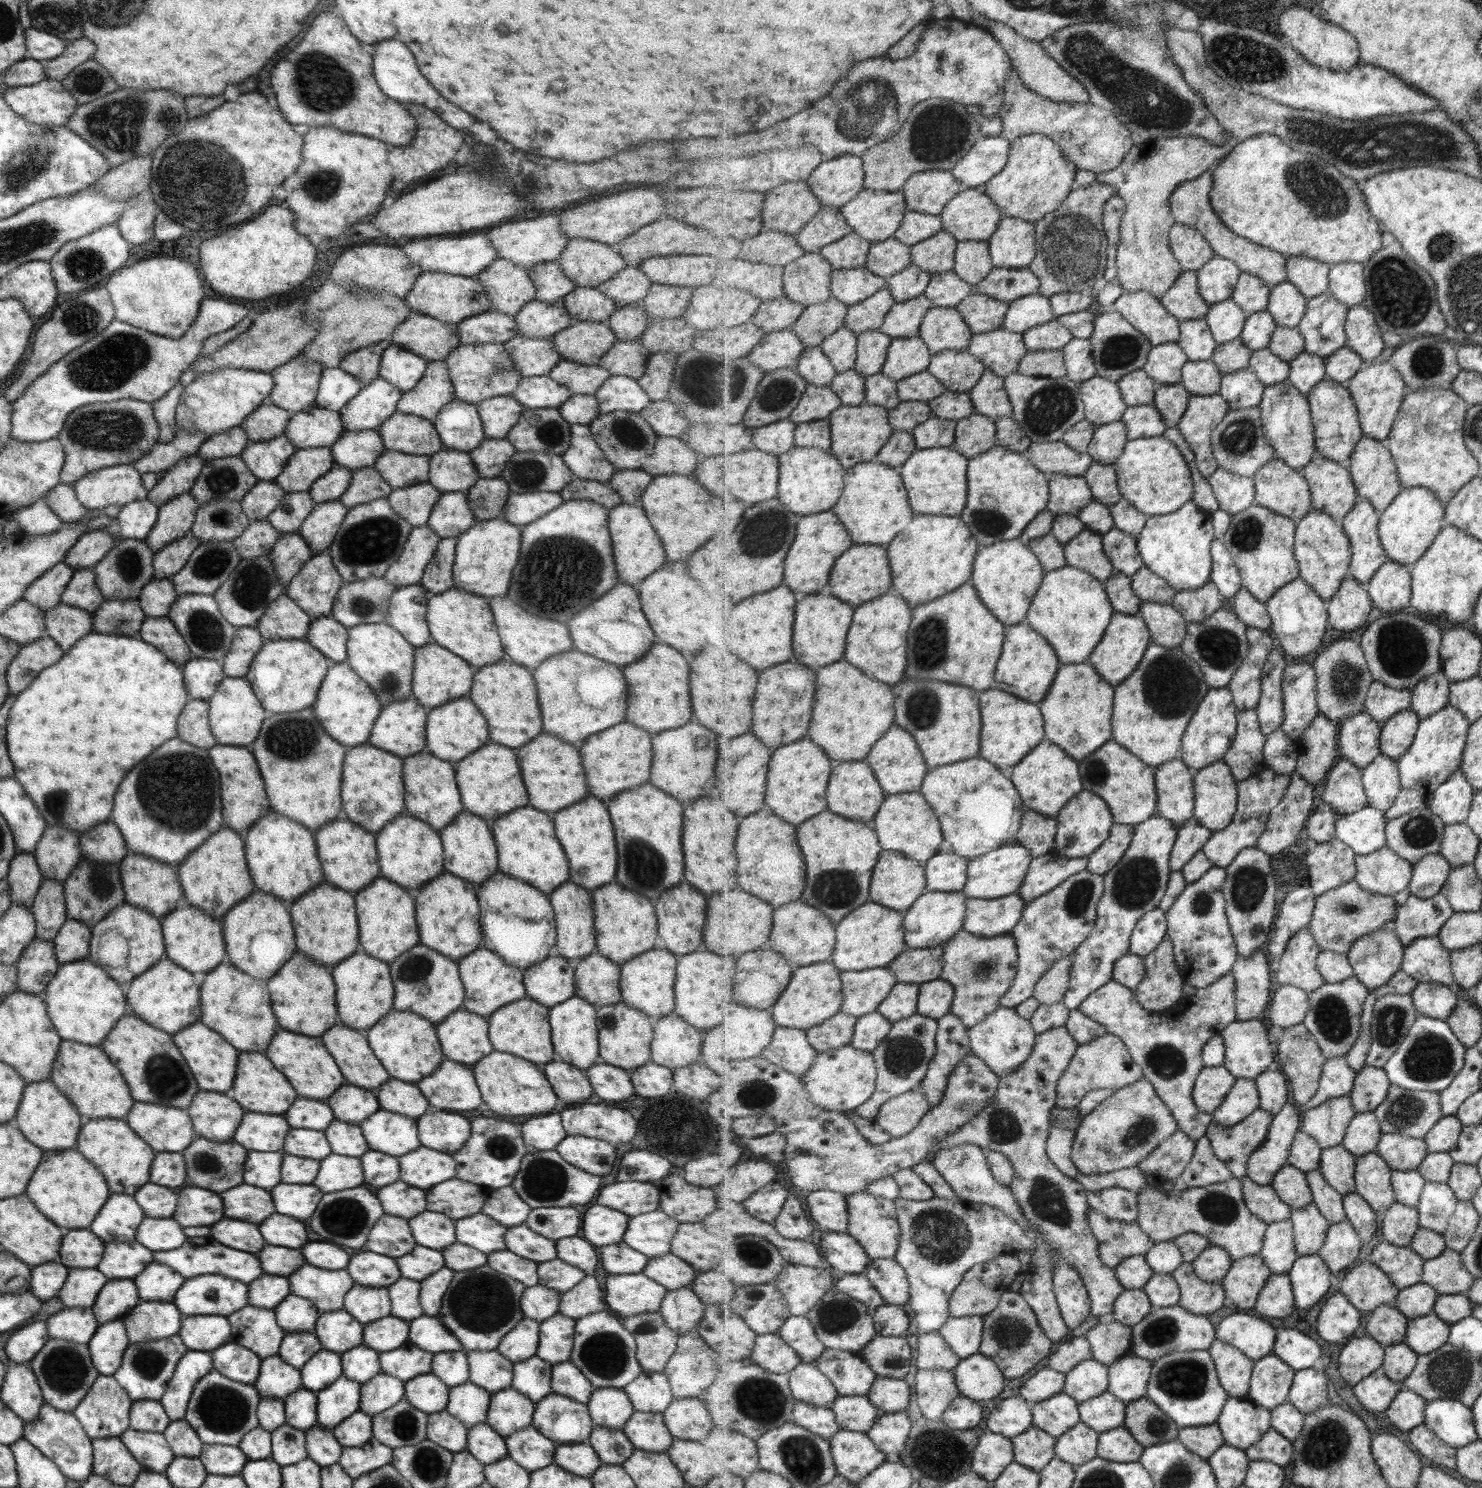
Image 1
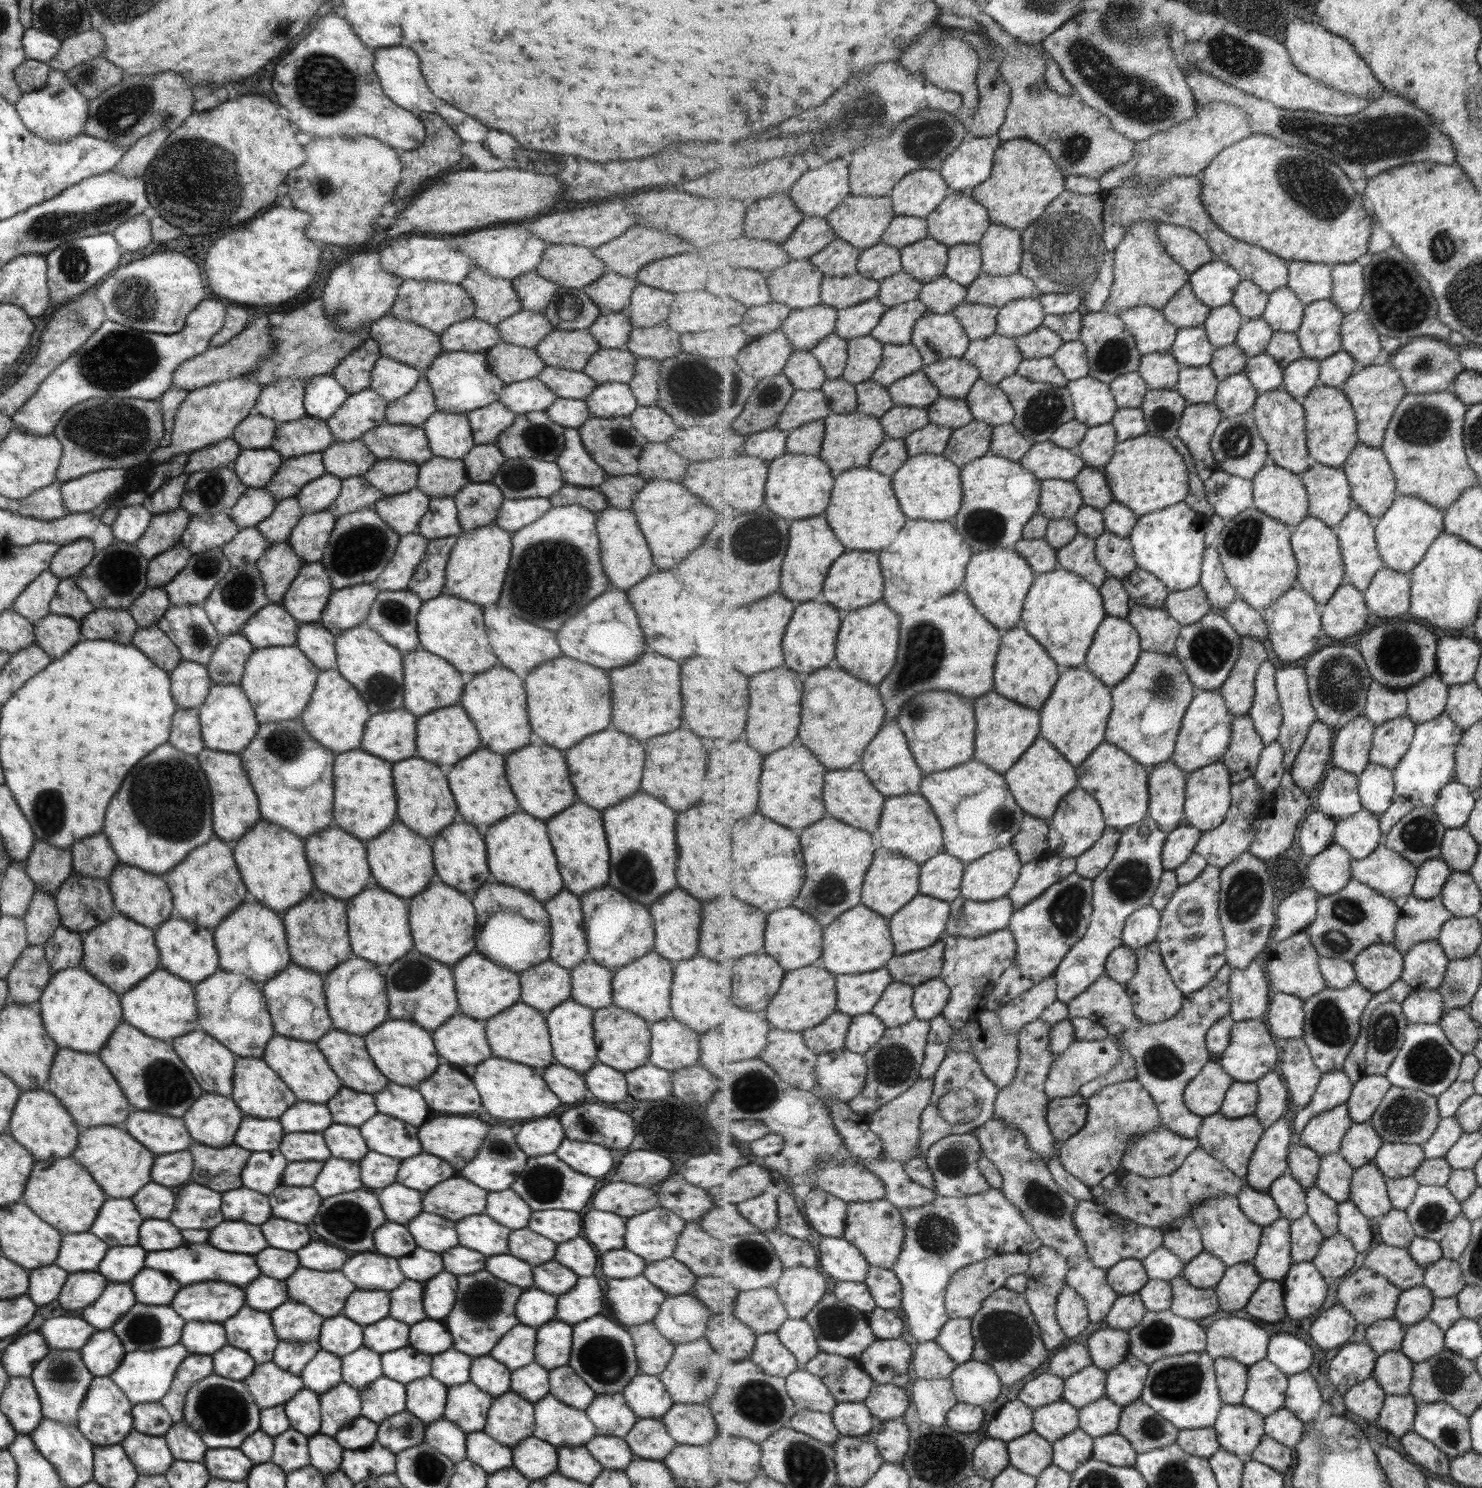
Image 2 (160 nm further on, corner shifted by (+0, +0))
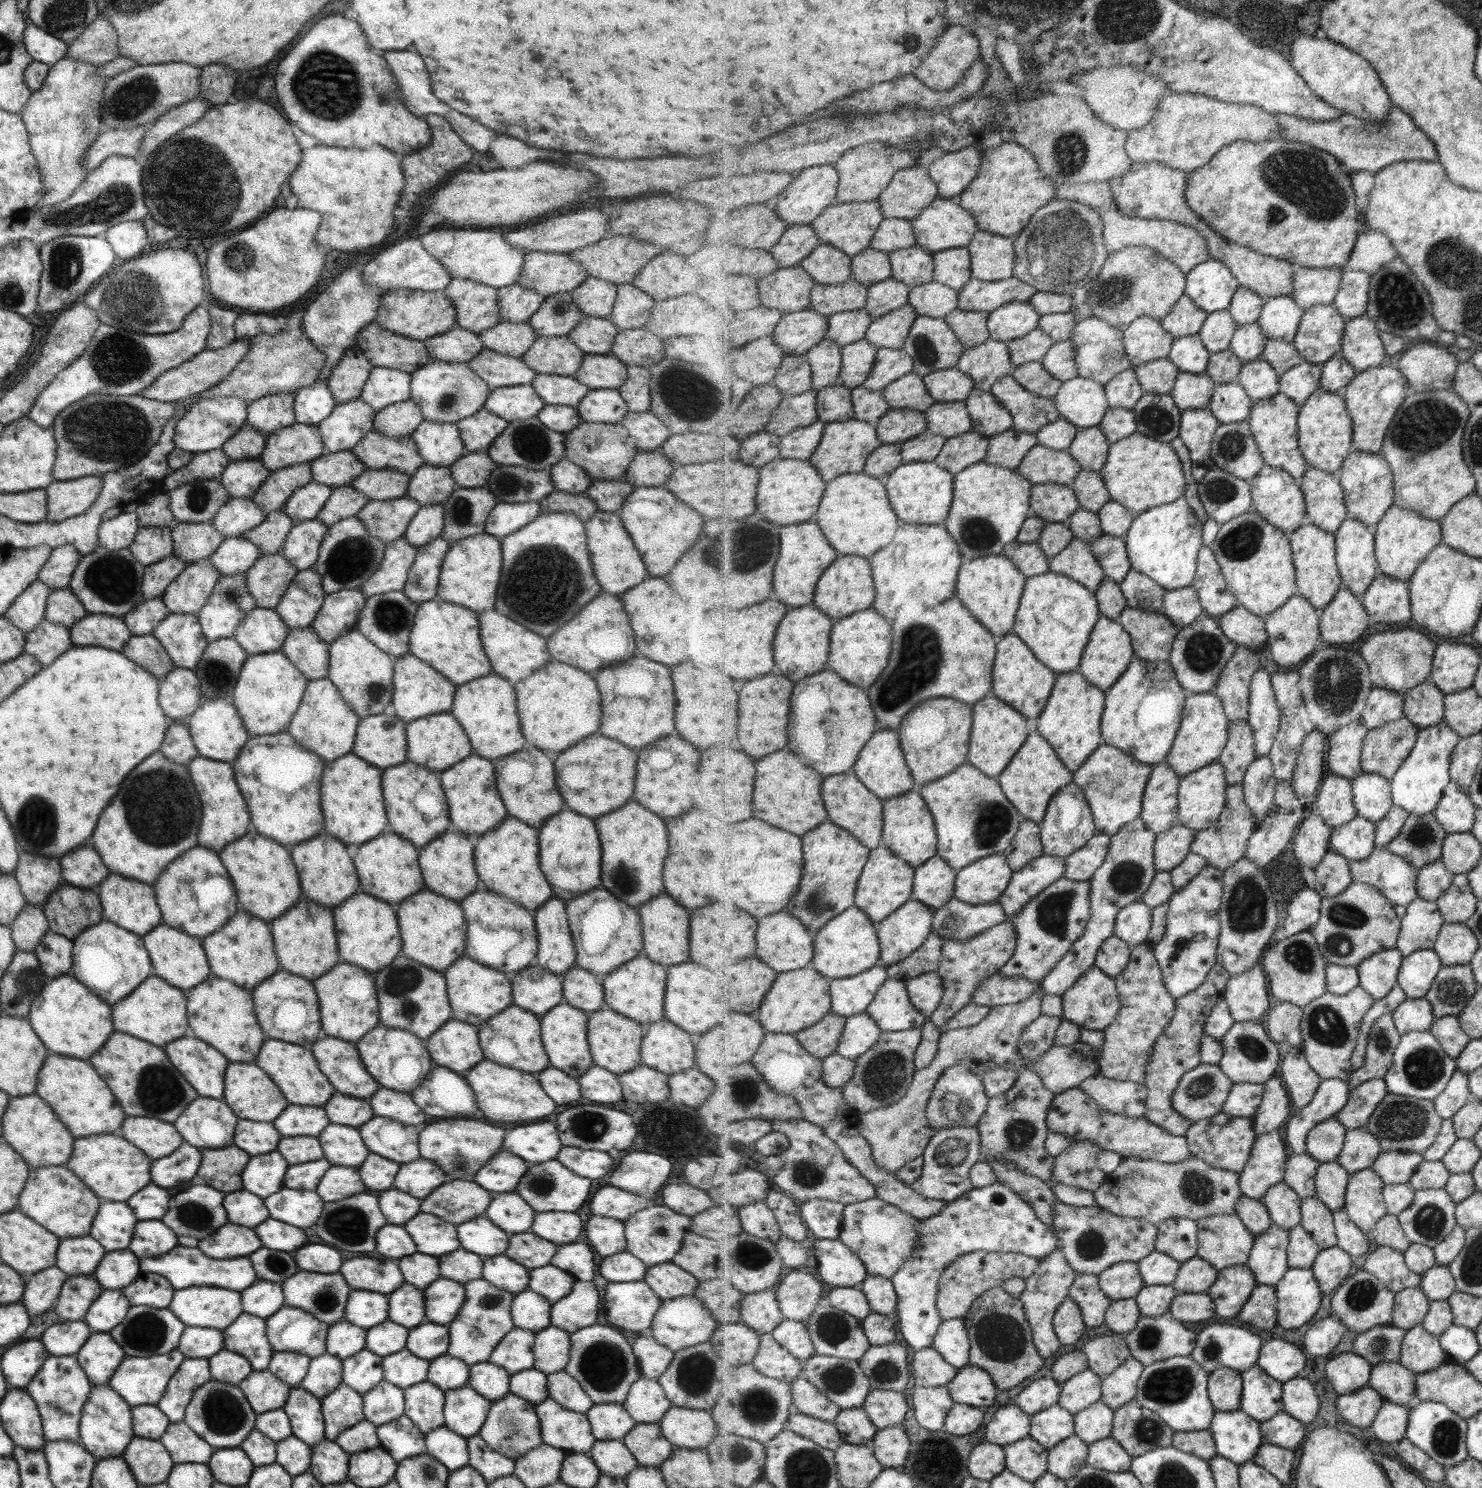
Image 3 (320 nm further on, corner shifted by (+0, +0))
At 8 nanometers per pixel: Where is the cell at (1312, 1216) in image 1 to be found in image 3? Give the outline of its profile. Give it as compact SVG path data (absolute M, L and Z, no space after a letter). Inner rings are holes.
M1302 1224L1290 1230L1290 1245L1288 1246L1288 1262L1290 1268L1312 1268L1322 1248L1315 1242Z

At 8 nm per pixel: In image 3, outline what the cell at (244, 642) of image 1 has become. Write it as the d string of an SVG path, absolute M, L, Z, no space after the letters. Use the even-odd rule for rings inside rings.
M233 638L208 642L192 670L199 681L201 701L231 698L241 665L247 656Z

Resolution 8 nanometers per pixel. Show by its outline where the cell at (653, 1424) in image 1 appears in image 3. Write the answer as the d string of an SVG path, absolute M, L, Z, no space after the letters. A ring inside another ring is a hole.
M657 1423L636 1425L621 1439L640 1466L658 1468L670 1457L673 1446L661 1434Z

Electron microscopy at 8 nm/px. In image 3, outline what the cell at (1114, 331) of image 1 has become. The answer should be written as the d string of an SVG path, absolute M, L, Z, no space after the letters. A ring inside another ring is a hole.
M1096 316L1078 320L1073 336L1070 339L1078 351L1078 371L1081 377L1094 379L1096 382L1106 385L1120 373L1125 372L1124 370L1134 368L1134 364L1126 353L1124 331L1115 328L1106 320Z

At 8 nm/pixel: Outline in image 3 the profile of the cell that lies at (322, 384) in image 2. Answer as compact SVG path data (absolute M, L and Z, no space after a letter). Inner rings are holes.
M317 383L298 388L294 393L293 414L297 424L316 425L336 405L326 383Z

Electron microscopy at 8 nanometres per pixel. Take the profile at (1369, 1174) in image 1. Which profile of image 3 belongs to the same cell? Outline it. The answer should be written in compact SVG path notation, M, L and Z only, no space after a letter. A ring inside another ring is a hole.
M1372 1168L1350 1176L1344 1209L1365 1233L1373 1232L1376 1224L1388 1214L1383 1195L1385 1185L1381 1176Z

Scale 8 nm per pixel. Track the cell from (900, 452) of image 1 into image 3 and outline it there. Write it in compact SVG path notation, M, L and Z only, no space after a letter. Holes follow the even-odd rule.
M881 444L870 454L862 472L885 480L902 464L902 444Z

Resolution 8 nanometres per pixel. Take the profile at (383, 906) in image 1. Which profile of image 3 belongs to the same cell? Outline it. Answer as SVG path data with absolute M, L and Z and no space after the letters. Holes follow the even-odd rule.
M358 891L331 909L340 962L358 966L367 972L375 972L387 966L400 953L399 929L395 909L391 904Z

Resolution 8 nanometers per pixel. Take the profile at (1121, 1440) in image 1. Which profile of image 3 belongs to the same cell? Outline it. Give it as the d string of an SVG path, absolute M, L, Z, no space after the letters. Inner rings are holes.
M1111 1436L1090 1445L1087 1464L1107 1472L1127 1472L1131 1470L1133 1458Z

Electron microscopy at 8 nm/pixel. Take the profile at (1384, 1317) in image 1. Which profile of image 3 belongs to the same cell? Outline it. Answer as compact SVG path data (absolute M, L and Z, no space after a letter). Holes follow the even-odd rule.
M1392 1323L1370 1328L1358 1334L1351 1351L1362 1355L1373 1367L1383 1362L1399 1361L1407 1331Z

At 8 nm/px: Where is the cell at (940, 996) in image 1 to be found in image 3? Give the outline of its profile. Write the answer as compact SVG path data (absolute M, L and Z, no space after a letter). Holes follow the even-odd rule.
M938 971L909 979L906 981L906 987L908 988L911 1002L919 1010L922 1010L927 1018L942 1004L944 990L946 989L943 979L938 975Z

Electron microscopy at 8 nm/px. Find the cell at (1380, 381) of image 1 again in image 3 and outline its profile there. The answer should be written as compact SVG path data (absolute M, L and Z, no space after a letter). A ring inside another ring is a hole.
M1380 365L1355 376L1342 391L1348 413L1354 422L1354 449L1381 454L1390 424L1411 391L1406 376L1398 368Z

